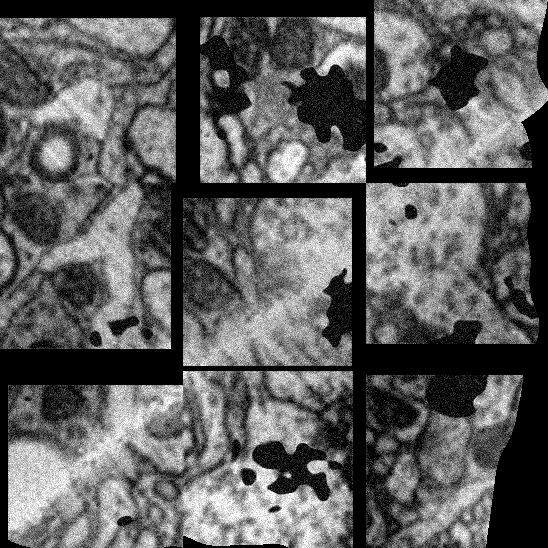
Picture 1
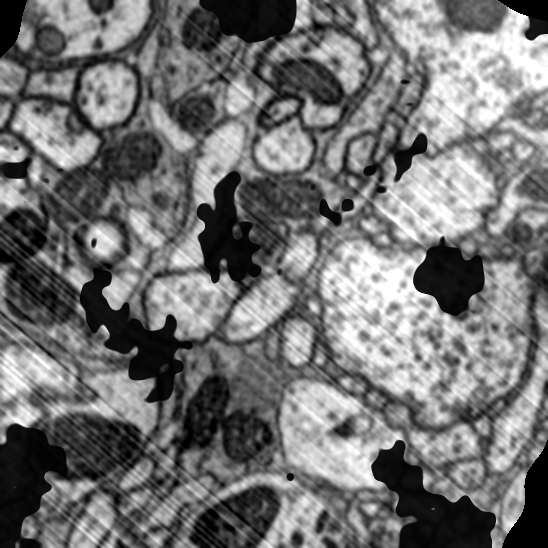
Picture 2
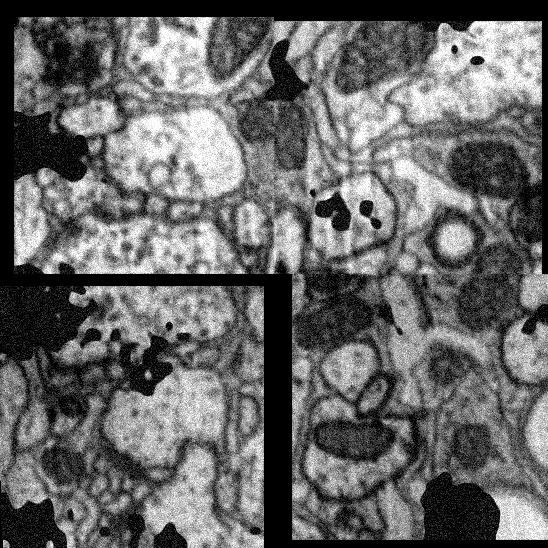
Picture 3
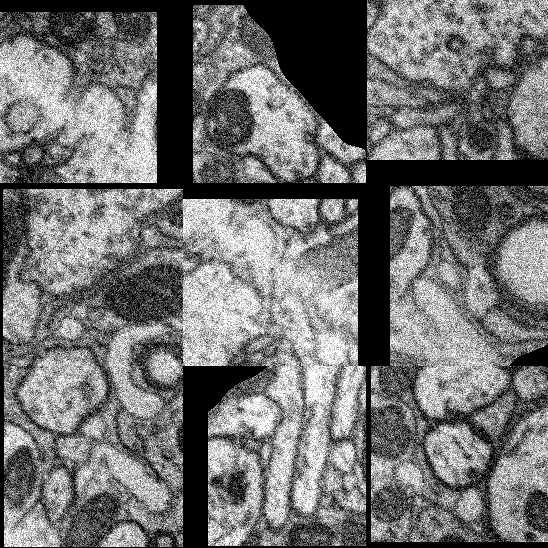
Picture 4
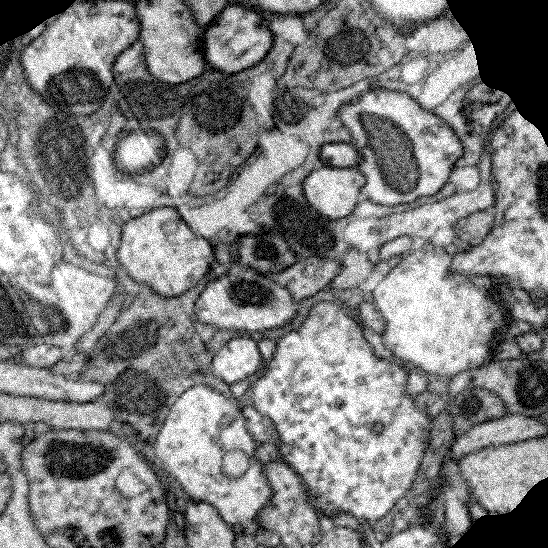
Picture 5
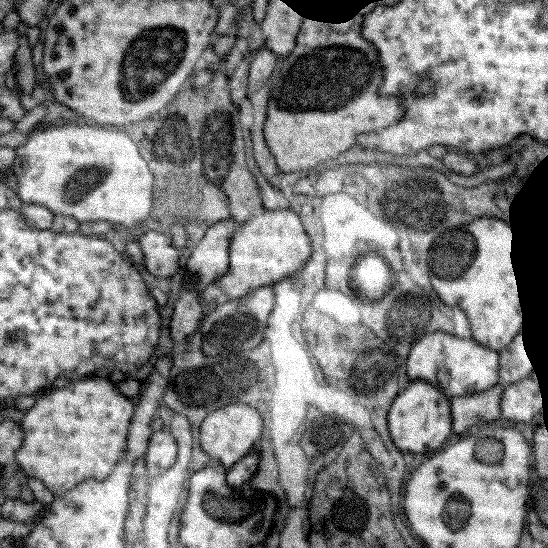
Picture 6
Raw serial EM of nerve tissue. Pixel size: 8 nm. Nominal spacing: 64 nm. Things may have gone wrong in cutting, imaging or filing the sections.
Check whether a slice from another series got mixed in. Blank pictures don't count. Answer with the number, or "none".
none

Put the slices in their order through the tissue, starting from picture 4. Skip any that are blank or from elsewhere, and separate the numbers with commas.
4, 5, 3, 2, 6, 1

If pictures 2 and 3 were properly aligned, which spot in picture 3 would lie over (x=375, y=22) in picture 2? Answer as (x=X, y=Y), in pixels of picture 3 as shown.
(x=316, y=520)

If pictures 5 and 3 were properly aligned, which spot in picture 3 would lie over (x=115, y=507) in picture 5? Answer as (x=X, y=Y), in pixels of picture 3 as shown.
(x=174, y=49)

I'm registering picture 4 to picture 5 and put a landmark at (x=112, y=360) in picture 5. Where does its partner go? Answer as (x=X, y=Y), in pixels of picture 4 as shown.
(x=337, y=517)

